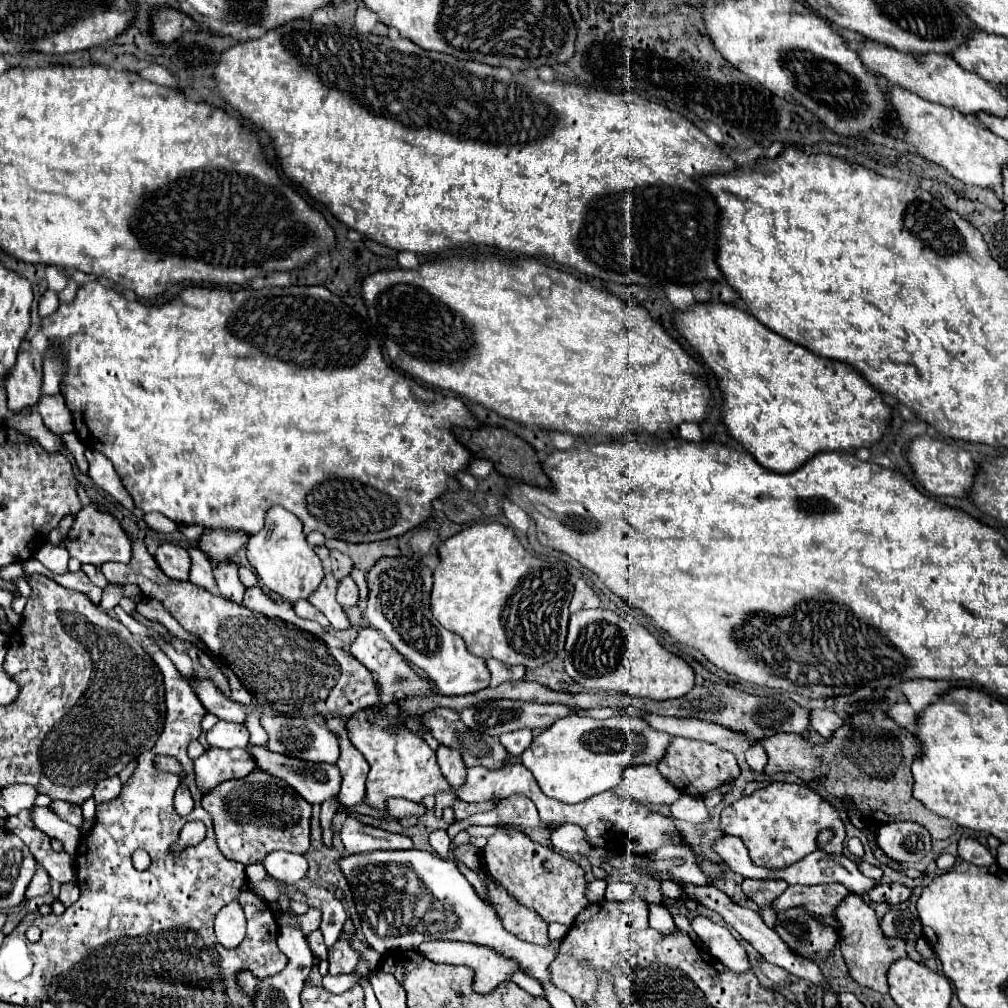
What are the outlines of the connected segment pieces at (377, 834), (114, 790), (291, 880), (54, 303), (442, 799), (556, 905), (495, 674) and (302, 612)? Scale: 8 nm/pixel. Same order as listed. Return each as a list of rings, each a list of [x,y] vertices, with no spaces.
[[[346,816],[340,838],[350,854],[368,850],[404,850],[414,846],[408,836],[368,826],[354,816]]]
[[[118,776],[108,778],[108,780],[102,780],[102,782],[98,782],[98,786],[94,790],[94,800],[96,800],[96,804],[114,800],[114,798],[118,798],[120,790],[122,790],[122,782],[118,780]]]
[[[272,852],[264,858],[268,876],[282,880],[288,886],[294,886],[308,872],[308,862],[304,856],[294,852]]]
[[[46,290],[44,298],[40,298],[38,314],[40,314],[42,318],[46,318],[46,316],[50,316],[52,312],[56,312],[58,306],[60,306],[60,302],[58,302],[58,294],[56,294],[54,290]]]
[[[452,792],[436,794],[436,816],[442,816],[442,810],[446,806],[454,806],[454,802],[456,802],[456,794],[452,794]]]
[[[500,826],[482,850],[486,870],[524,906],[534,908],[546,922],[560,922],[570,926],[590,902],[584,896],[586,880],[582,868],[554,850],[530,840],[524,832],[512,826]]]
[[[486,660],[488,664],[488,670],[492,674],[492,682],[490,682],[490,688],[496,688],[500,686],[502,682],[516,682],[516,680],[524,680],[524,674],[526,674],[526,668],[524,666],[506,666],[498,660]]]
[[[300,600],[300,602],[296,602],[296,604],[294,604],[294,610],[296,610],[296,614],[298,614],[300,618],[316,620],[316,622],[318,622],[318,624],[322,624],[326,630],[330,628],[330,622],[326,620],[326,616],[324,616],[320,610],[316,610],[308,600]]]

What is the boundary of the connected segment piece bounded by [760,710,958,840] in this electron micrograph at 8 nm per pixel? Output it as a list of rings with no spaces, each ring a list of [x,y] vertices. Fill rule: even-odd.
[[[882,710],[876,712],[858,712],[844,718],[842,726],[832,732],[832,736],[812,742],[800,734],[774,734],[760,742],[768,754],[764,772],[768,776],[790,772],[800,780],[814,782],[822,786],[828,794],[836,798],[852,798],[856,808],[862,812],[866,824],[882,822],[918,822],[936,840],[950,838],[958,824],[946,818],[938,818],[918,800],[912,798],[912,758],[920,754],[918,738],[892,722]]]

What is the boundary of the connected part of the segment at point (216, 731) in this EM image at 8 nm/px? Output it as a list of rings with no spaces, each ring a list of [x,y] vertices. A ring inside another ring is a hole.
[[[218,720],[218,724],[206,732],[206,742],[212,748],[248,748],[248,730],[244,724],[236,724],[236,722],[224,722]]]

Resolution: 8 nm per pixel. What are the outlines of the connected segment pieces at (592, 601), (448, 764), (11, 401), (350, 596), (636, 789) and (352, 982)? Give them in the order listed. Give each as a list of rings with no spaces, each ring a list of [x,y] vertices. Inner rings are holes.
[[[578,580],[574,588],[574,598],[570,602],[570,612],[578,612],[582,608],[600,608],[600,598],[584,580]]]
[[[440,746],[436,750],[438,754],[438,764],[440,764],[440,770],[444,774],[444,778],[456,788],[456,786],[462,786],[464,780],[466,780],[466,766],[464,766],[464,760],[460,756],[458,750],[452,750],[448,746]]]
[[[28,340],[20,346],[22,352],[32,350],[32,358],[18,358],[14,370],[10,372],[4,388],[8,392],[8,408],[20,414],[26,408],[36,406],[42,396],[42,354],[30,346]]]
[[[350,576],[342,578],[340,580],[340,586],[338,586],[338,594],[336,594],[338,602],[344,606],[344,608],[350,608],[358,602],[358,586],[354,584],[354,580]]]
[[[654,764],[648,766],[628,766],[622,774],[620,788],[624,788],[632,800],[648,802],[648,804],[672,804],[680,798],[680,790],[676,790]]]
[[[356,972],[338,974],[338,976],[332,976],[332,974],[324,976],[324,988],[330,990],[332,994],[342,994],[354,986],[360,986],[360,974],[356,974]]]

